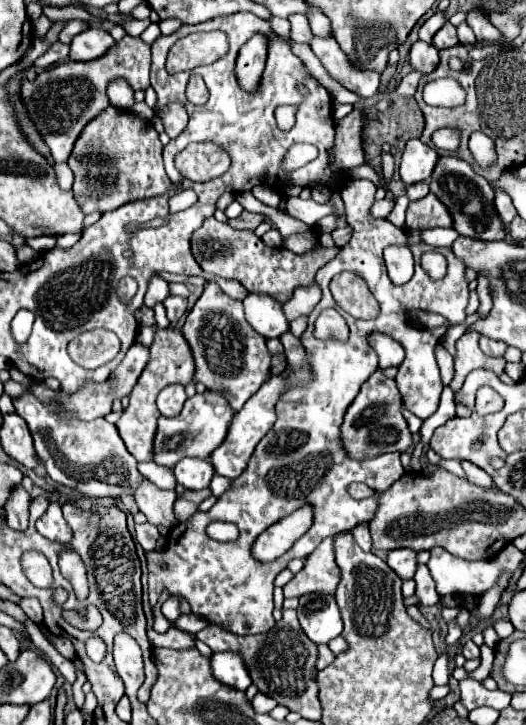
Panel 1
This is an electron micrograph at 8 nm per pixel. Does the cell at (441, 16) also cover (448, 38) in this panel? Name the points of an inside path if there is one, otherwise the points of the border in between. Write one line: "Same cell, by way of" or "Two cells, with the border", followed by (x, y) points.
Two cells, with the border (432, 44), (433, 35), (435, 35), (435, 33), (437, 33), (437, 31), (439, 31), (441, 27), (444, 27), (445, 23), (448, 22)

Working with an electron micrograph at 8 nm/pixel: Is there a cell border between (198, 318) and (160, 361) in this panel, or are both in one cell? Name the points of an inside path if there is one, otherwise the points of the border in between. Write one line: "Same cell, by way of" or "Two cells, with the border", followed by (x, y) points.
Two cells, with the border (181, 330), (183, 337), (185, 337), (187, 343), (189, 344), (189, 347), (191, 348), (191, 353), (195, 364), (193, 380)

